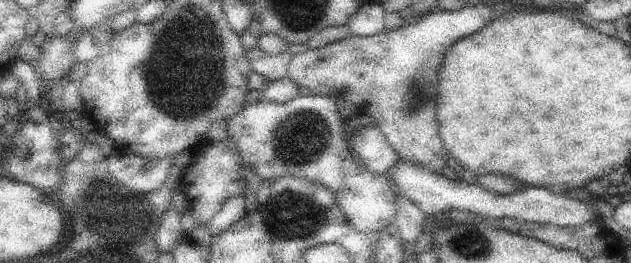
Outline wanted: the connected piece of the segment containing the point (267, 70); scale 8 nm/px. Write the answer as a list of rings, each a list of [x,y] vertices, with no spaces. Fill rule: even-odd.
[[[255,47],[255,49],[247,51],[245,55],[247,55],[247,61],[251,65],[251,71],[263,75],[271,83],[281,81],[281,79],[285,79],[289,75],[289,63],[293,59],[293,55],[289,51],[273,57],[273,55],[263,53],[263,49]]]

